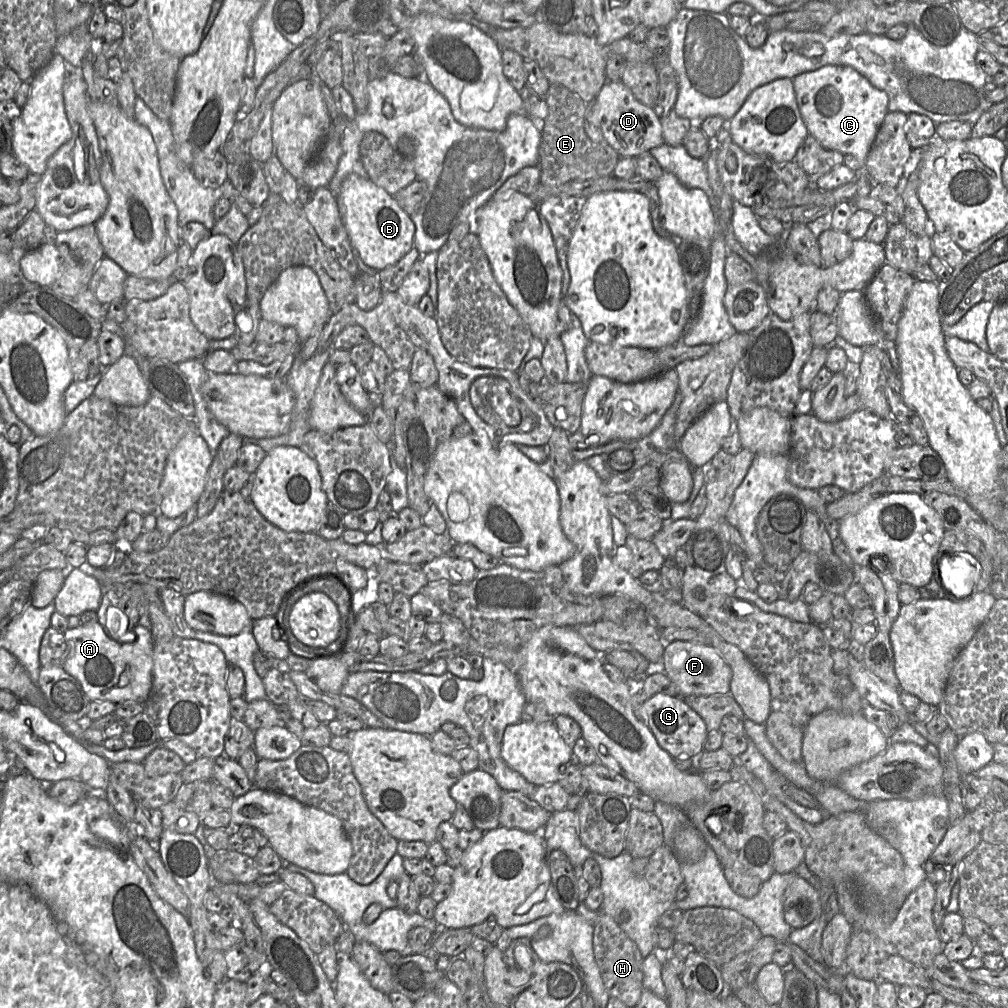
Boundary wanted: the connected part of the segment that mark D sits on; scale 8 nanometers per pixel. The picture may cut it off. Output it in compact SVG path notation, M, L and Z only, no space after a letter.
M607 81L588 107L592 112L593 123L600 126L606 142L620 156L637 157L664 143L660 117L653 108L638 101L620 81Z

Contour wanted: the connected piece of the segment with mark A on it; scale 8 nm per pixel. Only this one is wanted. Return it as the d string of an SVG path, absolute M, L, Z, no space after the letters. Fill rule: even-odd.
M91 621L78 627L69 627L64 636L69 646L68 656L62 668L77 679L90 701L111 701L115 704L135 701L144 704L152 688L154 641L149 626L138 623L133 632L136 638L132 642L119 642L112 639L106 629L98 622Z

